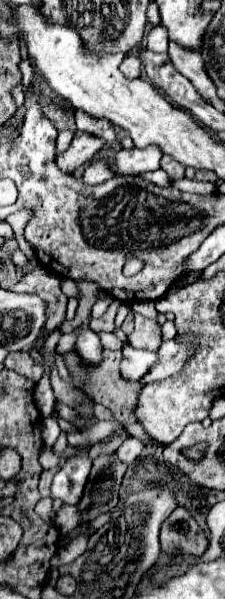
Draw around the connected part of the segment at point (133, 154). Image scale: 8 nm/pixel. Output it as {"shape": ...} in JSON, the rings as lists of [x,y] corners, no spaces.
{"shape":[[[159,146],[119,150],[113,160],[117,174],[143,174],[147,170],[157,170],[163,152]]]}

